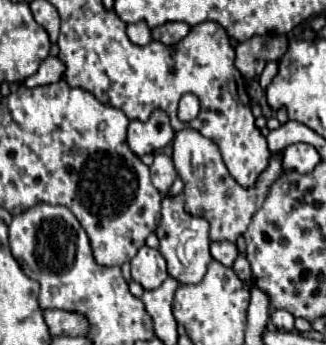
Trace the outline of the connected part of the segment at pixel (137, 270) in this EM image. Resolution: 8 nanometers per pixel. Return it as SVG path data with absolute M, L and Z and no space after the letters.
M143 246L137 256L131 260L131 274L133 280L139 282L145 290L153 290L163 284L167 274L167 264L159 250Z

